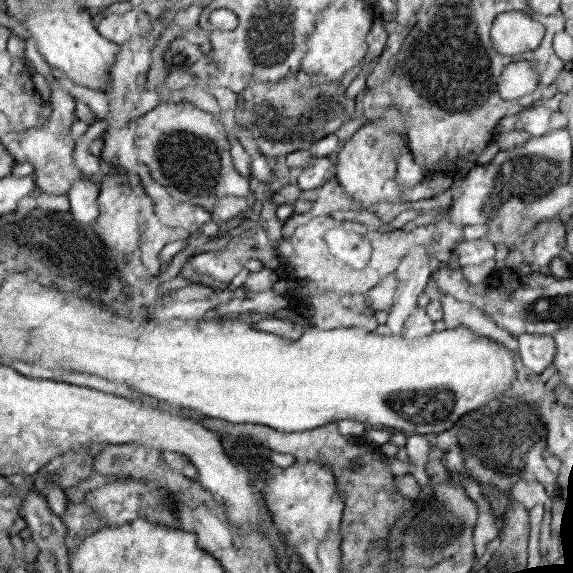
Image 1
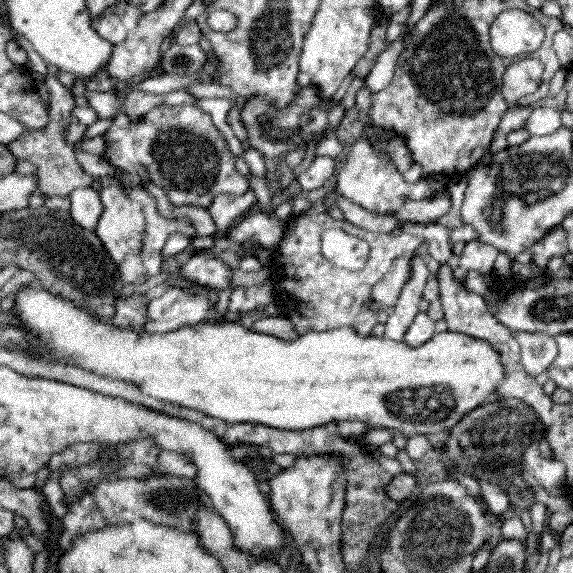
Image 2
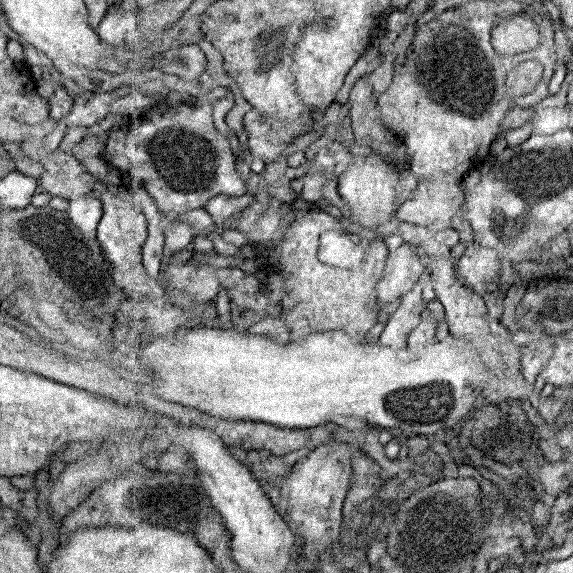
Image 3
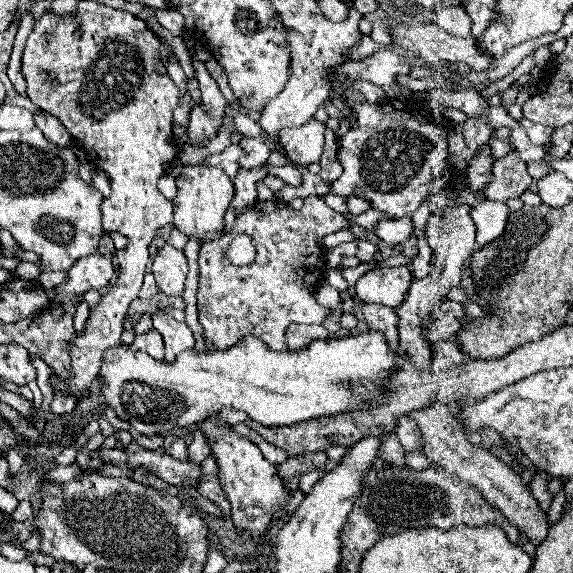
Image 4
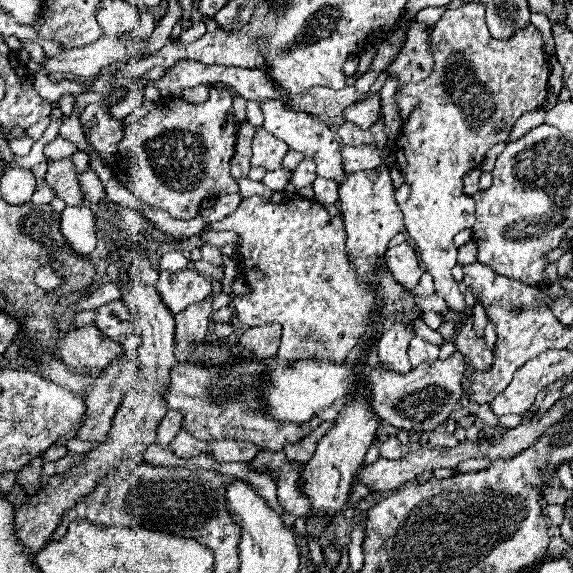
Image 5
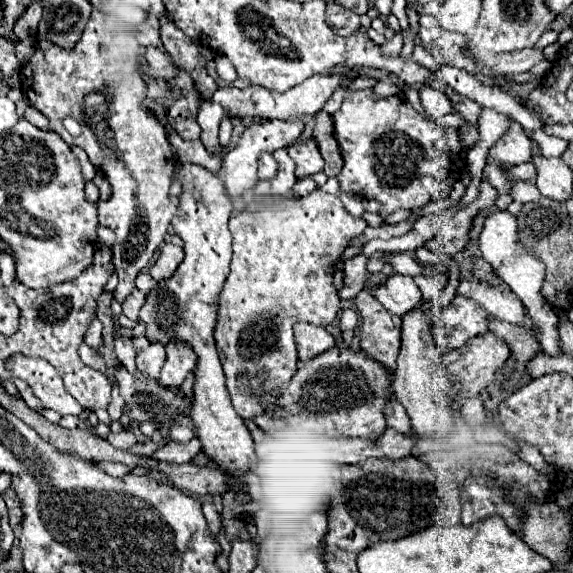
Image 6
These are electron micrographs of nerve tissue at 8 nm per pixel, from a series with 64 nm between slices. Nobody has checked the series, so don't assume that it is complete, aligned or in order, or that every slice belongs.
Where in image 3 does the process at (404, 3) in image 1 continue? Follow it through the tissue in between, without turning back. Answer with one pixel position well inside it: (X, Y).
(382, 78)

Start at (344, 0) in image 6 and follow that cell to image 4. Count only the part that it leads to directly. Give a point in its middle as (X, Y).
(365, 3)

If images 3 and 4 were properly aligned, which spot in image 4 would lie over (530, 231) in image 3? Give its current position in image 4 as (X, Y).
(42, 231)

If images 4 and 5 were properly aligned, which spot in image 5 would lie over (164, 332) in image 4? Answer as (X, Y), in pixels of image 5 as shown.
(408, 332)

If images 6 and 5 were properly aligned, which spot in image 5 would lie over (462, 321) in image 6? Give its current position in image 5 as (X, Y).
(110, 321)

